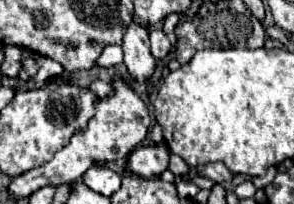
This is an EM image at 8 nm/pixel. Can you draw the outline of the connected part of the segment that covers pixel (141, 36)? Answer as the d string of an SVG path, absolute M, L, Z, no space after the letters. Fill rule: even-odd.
M133 19L123 37L123 51L125 51L125 65L133 79L145 81L155 71L155 57L149 51L149 29Z

